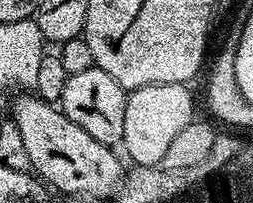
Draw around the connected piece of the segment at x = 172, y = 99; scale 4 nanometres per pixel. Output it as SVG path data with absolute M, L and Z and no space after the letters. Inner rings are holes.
M150 85L128 92L121 145L127 148L136 166L158 166L165 151L169 151L169 143L196 116L195 101L189 90L187 85Z

